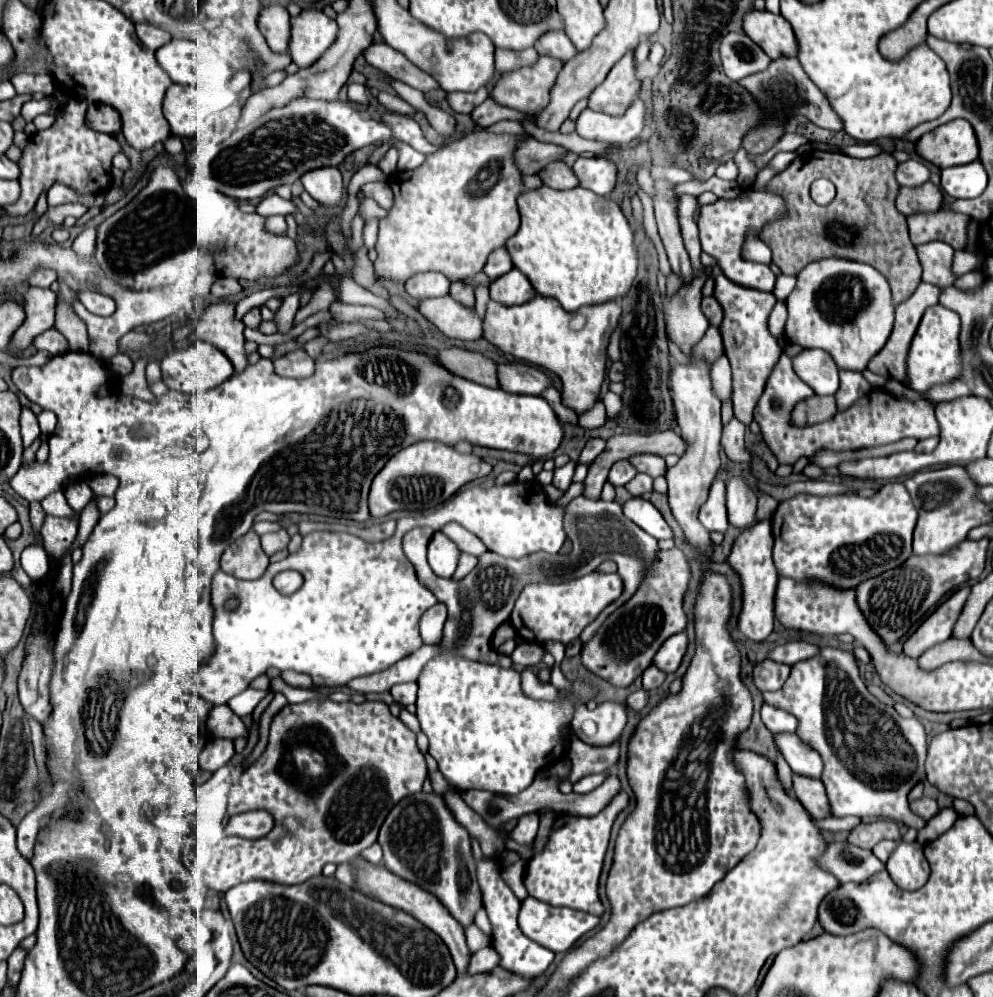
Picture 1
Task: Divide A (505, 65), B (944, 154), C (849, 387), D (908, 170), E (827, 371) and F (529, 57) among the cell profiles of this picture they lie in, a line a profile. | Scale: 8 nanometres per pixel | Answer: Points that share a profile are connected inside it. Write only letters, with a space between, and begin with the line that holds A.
A F
B
C
D
E

